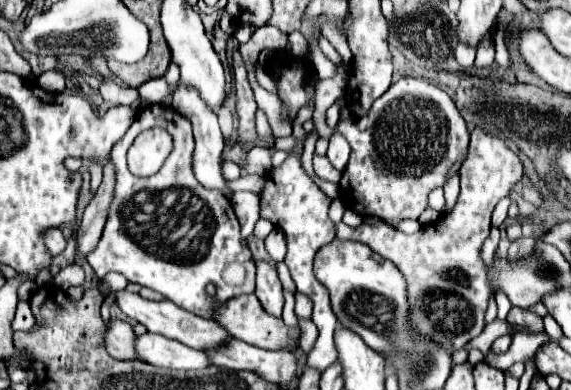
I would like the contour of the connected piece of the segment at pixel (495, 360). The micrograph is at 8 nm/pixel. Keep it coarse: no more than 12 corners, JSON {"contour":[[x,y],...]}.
{"contour":[[513,334],[509,350],[501,356],[487,354],[495,368],[507,370],[527,362],[547,342],[543,334]]}

